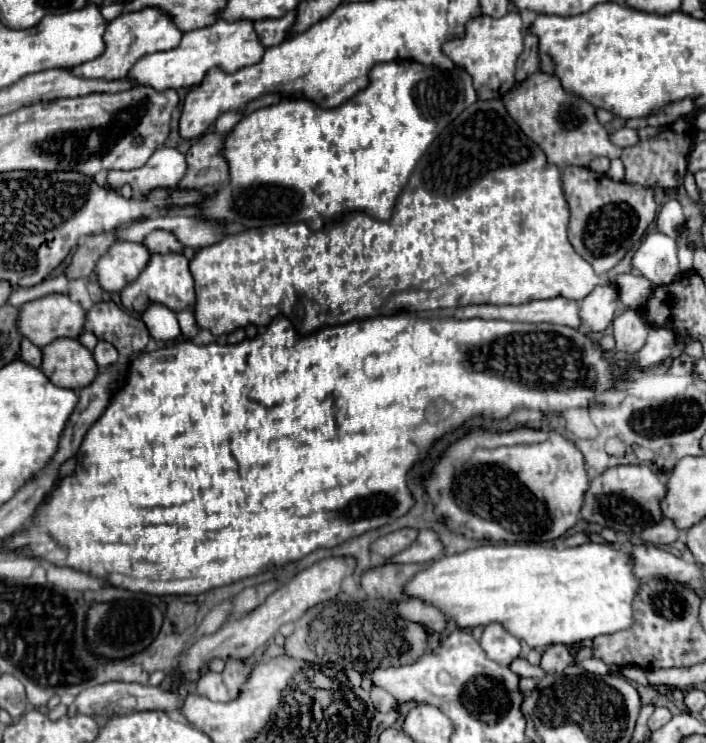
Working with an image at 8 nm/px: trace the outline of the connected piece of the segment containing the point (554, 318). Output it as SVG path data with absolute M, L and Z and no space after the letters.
M554 297L544 301L530 301L524 305L466 305L458 307L456 319L504 319L520 323L556 323L578 329L578 303L566 297Z

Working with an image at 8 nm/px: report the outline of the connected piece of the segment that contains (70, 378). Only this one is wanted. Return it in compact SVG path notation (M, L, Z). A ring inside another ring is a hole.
M56 339L42 349L44 375L58 385L68 389L82 389L90 385L98 373L92 353L76 339Z

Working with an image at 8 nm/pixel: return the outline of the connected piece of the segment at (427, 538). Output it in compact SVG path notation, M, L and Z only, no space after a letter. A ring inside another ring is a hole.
M420 531L416 537L416 543L412 547L406 547L400 555L394 555L392 559L386 559L386 563L428 563L432 559L438 559L442 551L442 543L438 541L438 535L434 531Z

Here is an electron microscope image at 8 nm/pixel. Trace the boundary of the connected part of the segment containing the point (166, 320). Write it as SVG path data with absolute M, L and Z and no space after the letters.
M150 303L142 313L142 321L148 327L148 333L154 341L172 341L180 335L174 311L160 303Z

